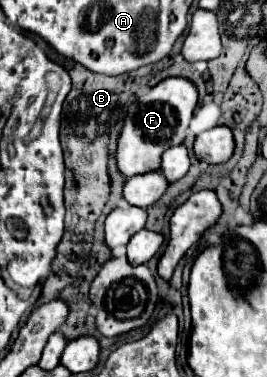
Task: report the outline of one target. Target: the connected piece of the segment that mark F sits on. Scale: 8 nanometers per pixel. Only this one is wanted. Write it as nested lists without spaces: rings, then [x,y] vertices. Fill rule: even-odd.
[[[166,78],[160,84],[156,84],[150,92],[140,96],[128,108],[124,128],[118,138],[118,152],[116,152],[118,170],[126,178],[156,170],[162,162],[164,150],[184,142],[184,134],[196,104],[198,104],[198,90],[196,84],[188,78]]]

